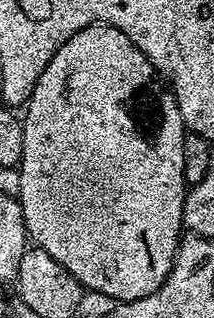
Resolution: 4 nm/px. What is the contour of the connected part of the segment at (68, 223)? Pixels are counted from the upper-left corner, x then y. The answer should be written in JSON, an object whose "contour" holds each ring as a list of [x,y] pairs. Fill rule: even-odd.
{"contour":[[[91,25],[75,30],[54,52],[52,66],[45,79],[46,87],[39,86],[37,88],[42,103],[34,103],[27,109],[22,125],[24,149],[20,164],[20,172],[22,171],[20,202],[26,222],[27,236],[33,242],[35,239],[38,242],[35,244],[41,250],[48,252],[73,279],[77,279],[82,284],[83,288],[90,290],[91,287],[92,290],[99,291],[102,295],[111,295],[114,301],[137,301],[147,298],[155,294],[174,271],[176,256],[180,251],[178,234],[183,234],[184,231],[182,204],[186,201],[188,190],[186,181],[188,128],[182,122],[174,96],[164,86],[163,80],[148,61],[148,57],[144,57],[144,53],[140,53],[138,46],[120,29],[109,25]]]}

